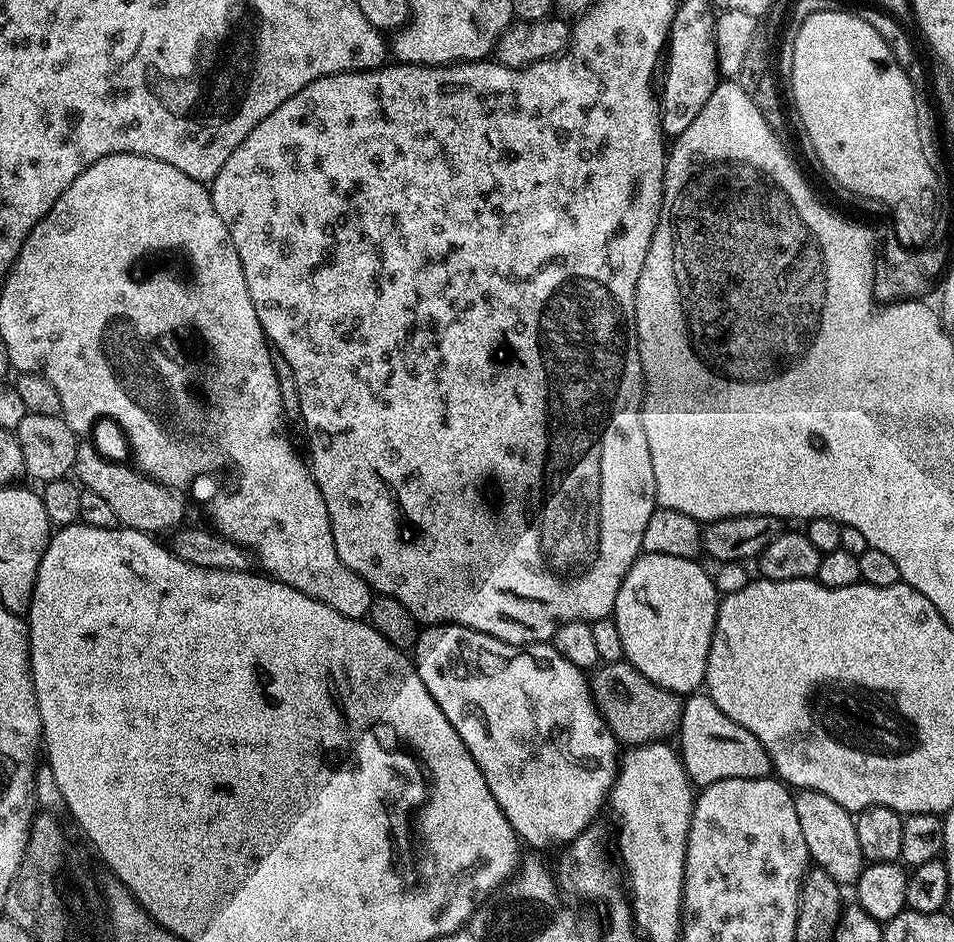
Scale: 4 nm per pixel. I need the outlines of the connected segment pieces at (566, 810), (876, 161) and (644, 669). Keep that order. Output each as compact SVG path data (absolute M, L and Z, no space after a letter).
M437 624L425 627L416 640L414 663L418 670L418 678L422 678L426 690L430 690L430 694L434 698L434 702L438 702L442 714L446 714L450 726L454 726L458 738L462 738L466 750L470 750L470 758L474 758L474 762L478 762L478 770L482 770L482 778L486 778L486 786L490 786L490 794L494 794L494 802L498 802L502 814L506 814L506 822L510 822L510 826L523 843L525 840L532 847L529 849L552 848L555 844L567 846L578 834L593 827L595 820L592 819L599 814L603 804L605 807L612 790L612 784L616 780L618 741L596 708L590 680L585 669L574 666L574 662L566 662L566 658L562 658L562 654L558 654L558 650L552 647L551 643L511 644L461 624Z
M845 10L811 14L810 17L807 17L802 28L798 30L798 36L794 39L791 86L793 102L796 103L796 109L802 118L802 126L806 126L806 134L810 138L822 166L826 166L828 173L838 183L846 186L846 190L854 190L854 194L859 196L878 198L878 202L883 204L888 200L908 200L908 204L912 204L912 200L920 200L920 208L928 208L928 196L932 196L932 176L937 169L934 164L924 164L924 156L920 156L920 143L916 141L916 132L922 127L922 121L915 104L912 80L905 65L896 61L890 46L886 46L882 34L878 34L878 30L874 30L874 26L870 26L870 22L866 22L855 11L845 12Z
M644 552L622 578L611 618L622 638L624 659L650 682L677 694L692 694L704 683L710 642L721 597L699 559Z

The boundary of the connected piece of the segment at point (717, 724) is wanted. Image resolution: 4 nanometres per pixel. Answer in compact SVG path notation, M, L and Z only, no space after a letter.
M692 694L683 701L679 736L678 751L693 785L707 786L730 778L763 780L773 775L772 759L766 754L762 742L758 742L746 726L738 726L734 718L726 718L707 694Z

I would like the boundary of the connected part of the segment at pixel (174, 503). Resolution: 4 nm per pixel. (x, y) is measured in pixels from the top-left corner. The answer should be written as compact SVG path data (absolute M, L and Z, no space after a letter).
M81 443L76 449L72 472L83 491L102 494L102 499L114 510L117 525L149 534L175 529L184 516L184 504L176 497L179 495L128 464L107 460L94 445Z

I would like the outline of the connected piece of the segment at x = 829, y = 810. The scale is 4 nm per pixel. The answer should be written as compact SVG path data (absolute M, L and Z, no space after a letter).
M809 788L795 793L794 810L798 814L798 826L802 826L802 838L806 838L806 850L811 863L826 870L834 882L841 886L855 885L861 870L866 866L862 846L858 846L858 830L853 813L848 812L834 798Z

